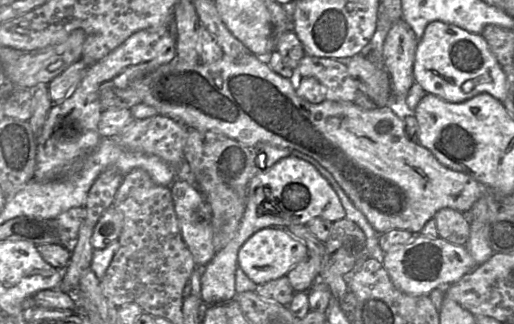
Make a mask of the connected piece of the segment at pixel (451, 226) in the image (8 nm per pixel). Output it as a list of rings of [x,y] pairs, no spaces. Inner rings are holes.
[[[442,208],[433,218],[438,236],[454,245],[465,245],[470,233],[469,215],[452,208]]]

